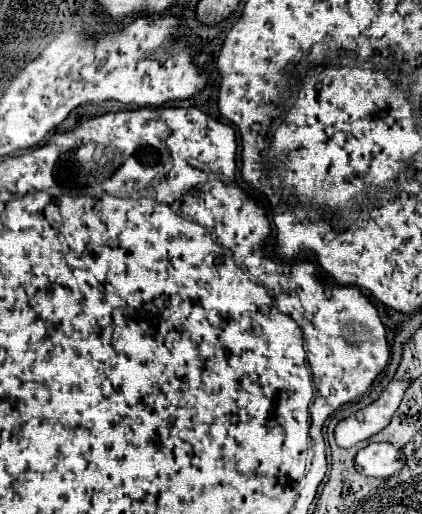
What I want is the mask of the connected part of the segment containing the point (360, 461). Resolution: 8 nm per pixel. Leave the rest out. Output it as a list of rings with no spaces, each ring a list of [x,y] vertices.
[[[370,443],[356,455],[356,469],[370,477],[392,477],[406,465],[406,457],[390,443]]]

